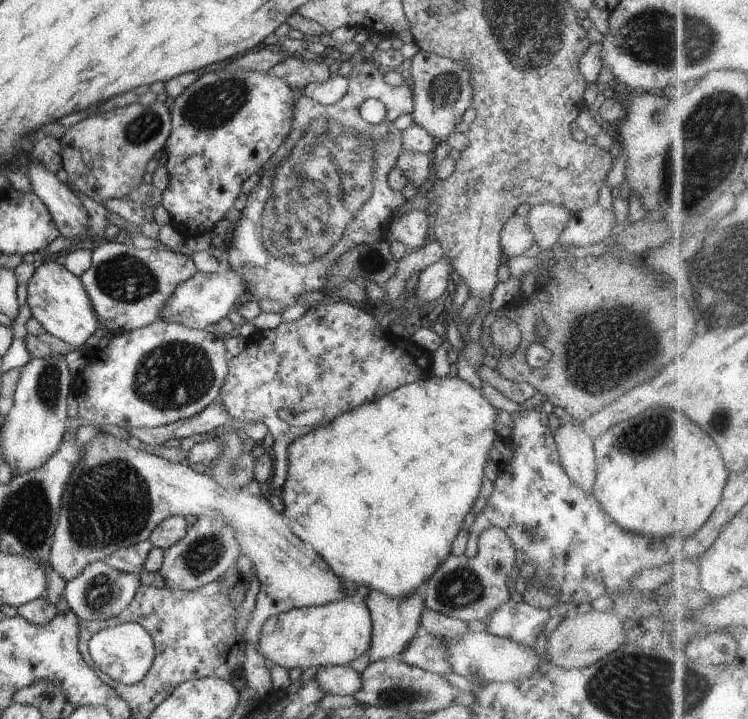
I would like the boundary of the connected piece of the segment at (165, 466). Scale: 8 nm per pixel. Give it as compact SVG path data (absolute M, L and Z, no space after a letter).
M102 432L98 434L94 440L82 445L84 448L84 454L82 458L78 460L78 464L74 466L70 478L64 486L64 496L62 496L61 509L59 510L59 517L57 520L57 525L55 528L55 533L53 534L53 543L49 552L49 565L59 574L66 582L75 579L77 576L82 574L82 571L92 563L97 560L104 561L107 556L110 556L116 550L120 550L123 546L129 547L135 545L136 543L145 541L149 538L149 534L163 521L166 517L172 515L180 516L197 516L197 517L222 517L235 532L235 537L237 538L238 544L241 546L241 554L248 556L252 561L255 574L260 582L260 591L257 595L256 606L251 613L249 618L249 624L244 632L243 636L248 643L254 643L257 648L257 642L261 635L261 628L263 622L270 617L278 616L280 613L285 613L286 611L292 609L299 609L302 607L319 607L322 605L327 605L328 603L335 603L341 601L346 597L346 592L344 592L343 580L334 574L334 571L328 566L328 563L319 556L319 554L313 550L312 547L307 545L303 540L300 540L291 530L287 518L283 513L276 512L274 507L271 505L270 501L261 494L253 496L246 489L243 490L230 490L230 488L224 488L222 484L218 484L216 478L210 478L206 474L197 472L195 468L190 465L185 465L184 463L174 463L168 460L162 459L148 451L148 448L141 448L137 450L132 448L126 440L119 440L116 436Z

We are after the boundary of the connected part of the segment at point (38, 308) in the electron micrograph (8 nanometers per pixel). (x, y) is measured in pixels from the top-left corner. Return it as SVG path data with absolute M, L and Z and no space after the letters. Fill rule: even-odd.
M54 257L40 263L30 278L27 304L30 304L32 317L44 326L47 334L75 349L84 349L86 341L100 328L98 314L80 278L68 272L63 265L57 264Z

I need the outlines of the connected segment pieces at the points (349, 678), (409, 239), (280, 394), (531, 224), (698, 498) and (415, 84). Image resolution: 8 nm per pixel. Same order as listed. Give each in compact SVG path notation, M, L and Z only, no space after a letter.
M334 665L318 671L314 680L321 689L333 695L353 695L360 690L360 673L350 665Z
M408 210L402 216L393 218L387 232L392 240L402 242L408 249L418 249L428 242L428 228L431 217L426 216L422 210Z
M324 300L317 305L309 306L306 314L302 318L294 320L294 322L283 322L277 328L266 331L256 330L253 335L250 335L246 350L242 350L236 357L229 357L227 362L229 374L227 375L227 381L220 390L217 401L224 406L224 410L227 410L230 417L246 423L264 423L268 427L268 436L271 438L270 445L274 451L274 472L272 474L271 486L275 493L280 491L284 482L286 482L286 476L288 474L288 448L294 440L298 440L298 438L302 438L302 436L306 436L310 432L315 432L320 426L326 426L328 423L331 424L338 416L350 412L350 410L355 410L362 404L379 400L402 386L424 379L429 375L432 360L433 354L431 352L417 346L409 338L405 338L396 333L389 333L383 329L379 324L378 318L374 318L368 312L364 312L362 306L360 308L354 308L348 302Z
M544 203L531 206L526 215L526 224L542 250L543 258L540 262L550 261L547 253L557 244L562 231L568 226L570 216L570 210L561 204Z
M650 408L638 418L612 426L593 440L597 473L592 494L618 526L633 533L688 538L694 536L722 504L731 477L721 446L686 412Z
M424 50L411 60L412 66L406 76L412 79L414 109L412 114L416 125L424 128L438 142L446 142L448 134L453 132L462 120L462 115L471 107L473 89L471 88L470 68L464 62L456 62L447 57L436 56Z

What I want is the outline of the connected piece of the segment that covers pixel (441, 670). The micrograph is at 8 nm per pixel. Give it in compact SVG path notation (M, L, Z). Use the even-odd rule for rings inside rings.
M421 631L396 658L413 667L442 677L452 673L449 654L442 638Z

